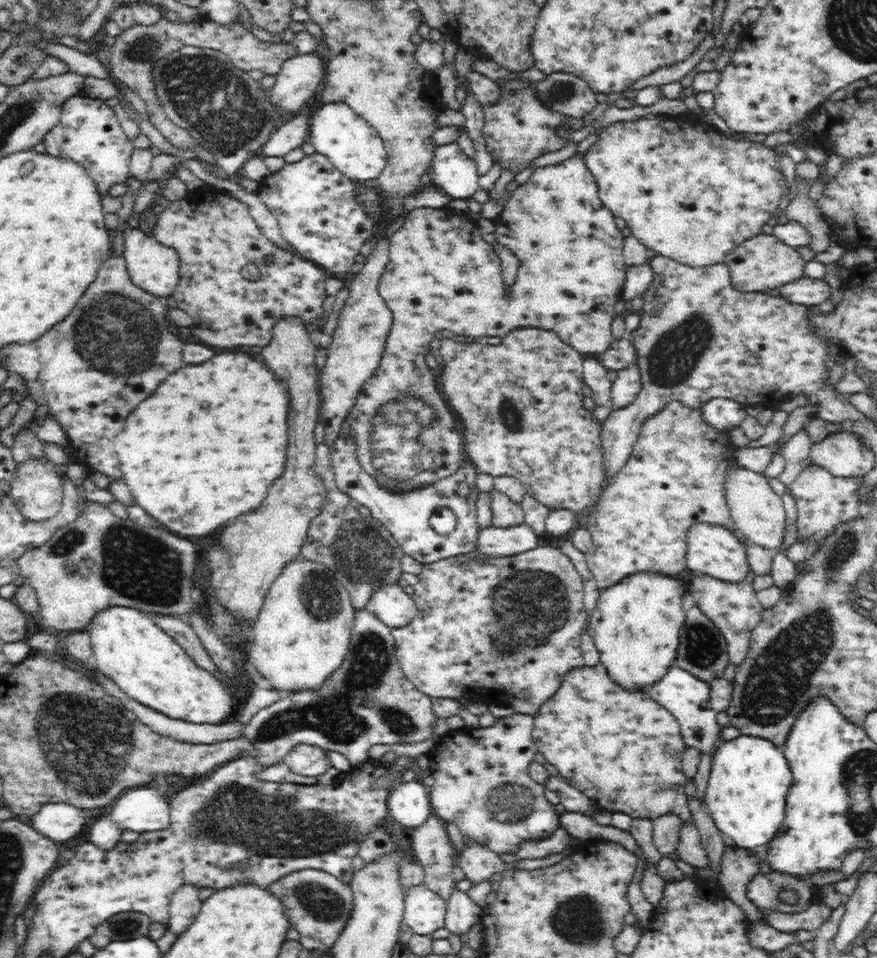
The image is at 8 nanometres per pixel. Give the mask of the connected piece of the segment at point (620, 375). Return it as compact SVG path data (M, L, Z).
M637 362L617 372L611 386L612 407L614 410L626 408L637 399L642 390L642 379Z

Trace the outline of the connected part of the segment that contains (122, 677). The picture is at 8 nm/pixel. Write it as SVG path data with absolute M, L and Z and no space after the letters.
M120 605L100 609L85 626L93 650L93 666L105 678L116 683L120 690L140 704L153 708L170 718L196 724L218 724L238 710L240 701L207 670L200 668L172 636L161 629L151 614Z

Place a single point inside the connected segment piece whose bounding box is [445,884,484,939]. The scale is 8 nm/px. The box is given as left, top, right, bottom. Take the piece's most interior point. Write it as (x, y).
(462, 913)

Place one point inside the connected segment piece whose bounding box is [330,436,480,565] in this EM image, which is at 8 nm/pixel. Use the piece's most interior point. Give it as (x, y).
(406, 514)

